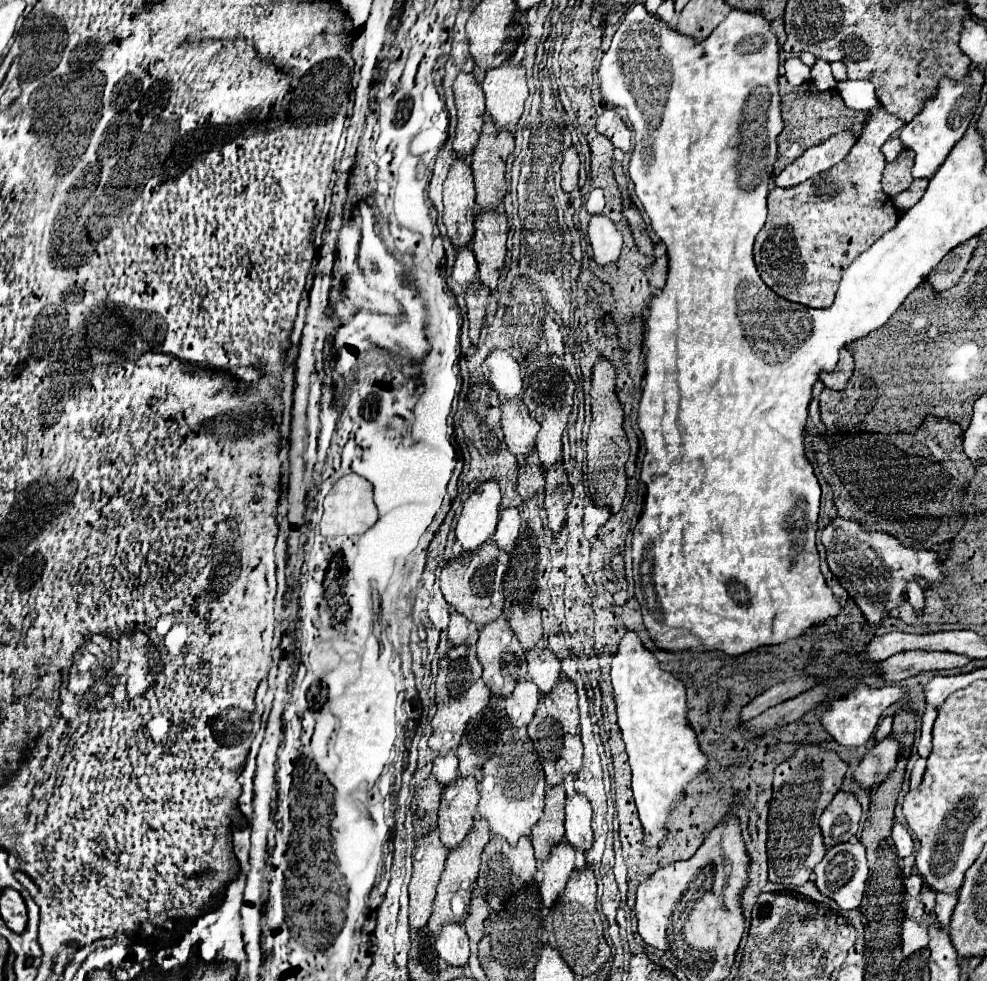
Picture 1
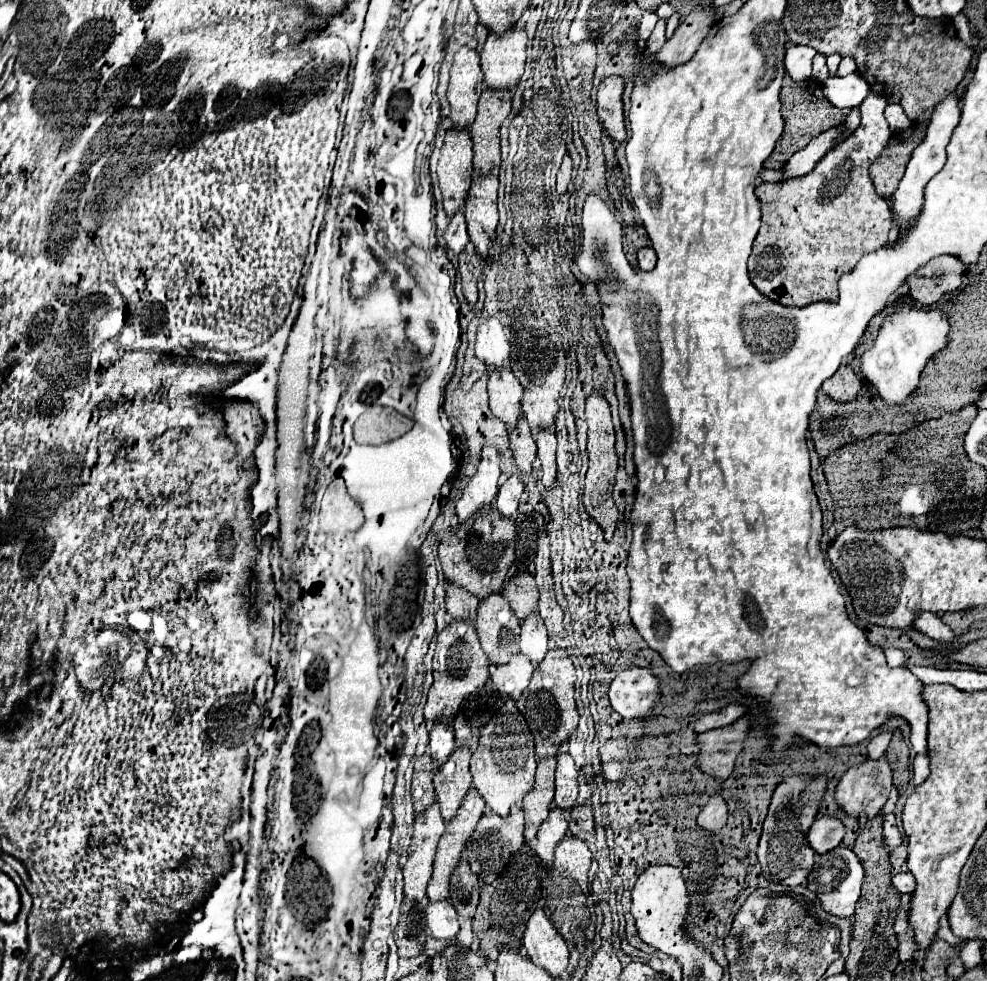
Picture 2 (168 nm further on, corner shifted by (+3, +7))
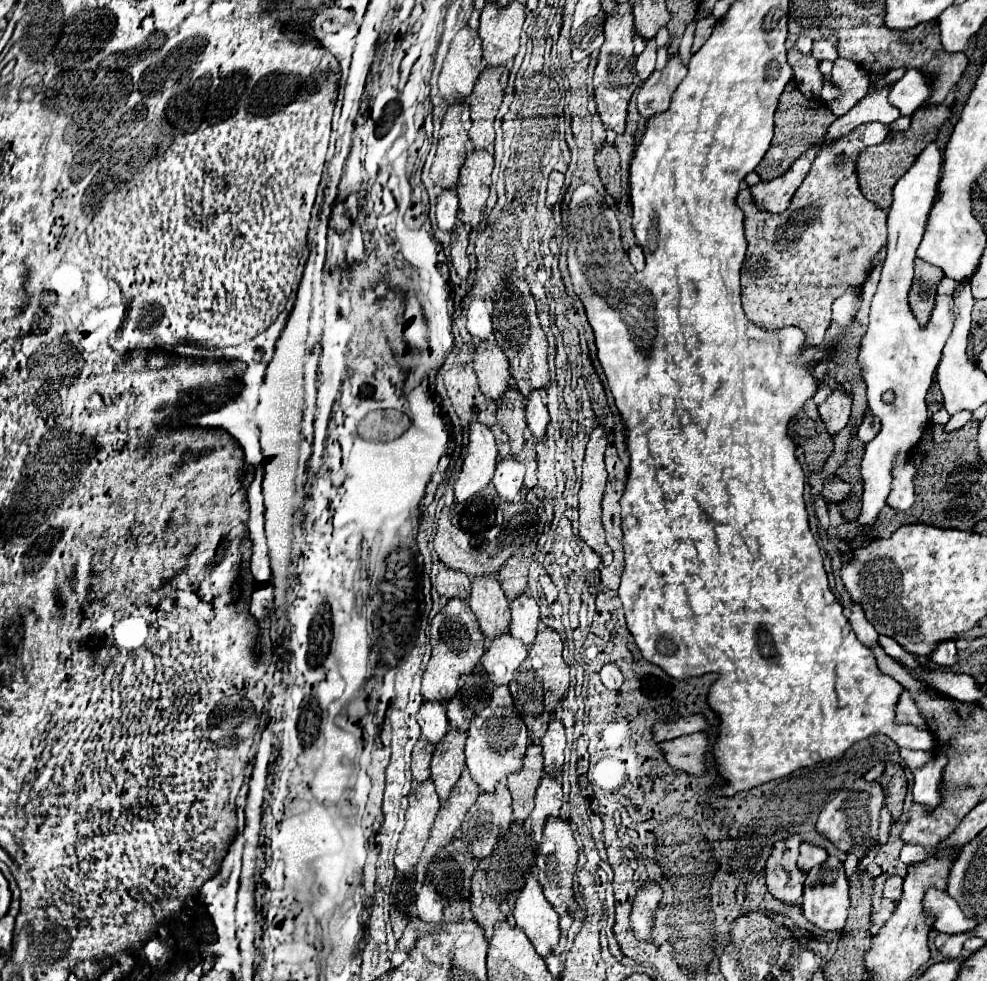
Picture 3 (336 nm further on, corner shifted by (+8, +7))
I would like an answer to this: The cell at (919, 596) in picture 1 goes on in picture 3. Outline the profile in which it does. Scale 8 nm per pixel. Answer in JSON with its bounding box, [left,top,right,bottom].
[932,639,956,667]

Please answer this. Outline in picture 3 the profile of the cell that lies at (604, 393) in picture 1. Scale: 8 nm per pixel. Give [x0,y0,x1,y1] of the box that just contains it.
[578,425,612,565]

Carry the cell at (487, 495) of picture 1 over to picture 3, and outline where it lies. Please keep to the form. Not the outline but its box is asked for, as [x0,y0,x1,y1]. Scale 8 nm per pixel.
[454,423,498,503]

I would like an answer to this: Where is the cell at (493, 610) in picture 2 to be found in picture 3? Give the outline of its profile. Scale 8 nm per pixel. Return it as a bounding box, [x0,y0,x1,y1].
[470,575,510,639]

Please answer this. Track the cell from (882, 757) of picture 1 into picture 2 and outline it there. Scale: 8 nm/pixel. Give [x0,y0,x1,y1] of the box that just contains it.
[835,759,891,819]

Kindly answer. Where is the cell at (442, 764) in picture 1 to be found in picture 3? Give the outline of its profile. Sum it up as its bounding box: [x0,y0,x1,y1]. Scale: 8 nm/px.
[416,703,448,745]

